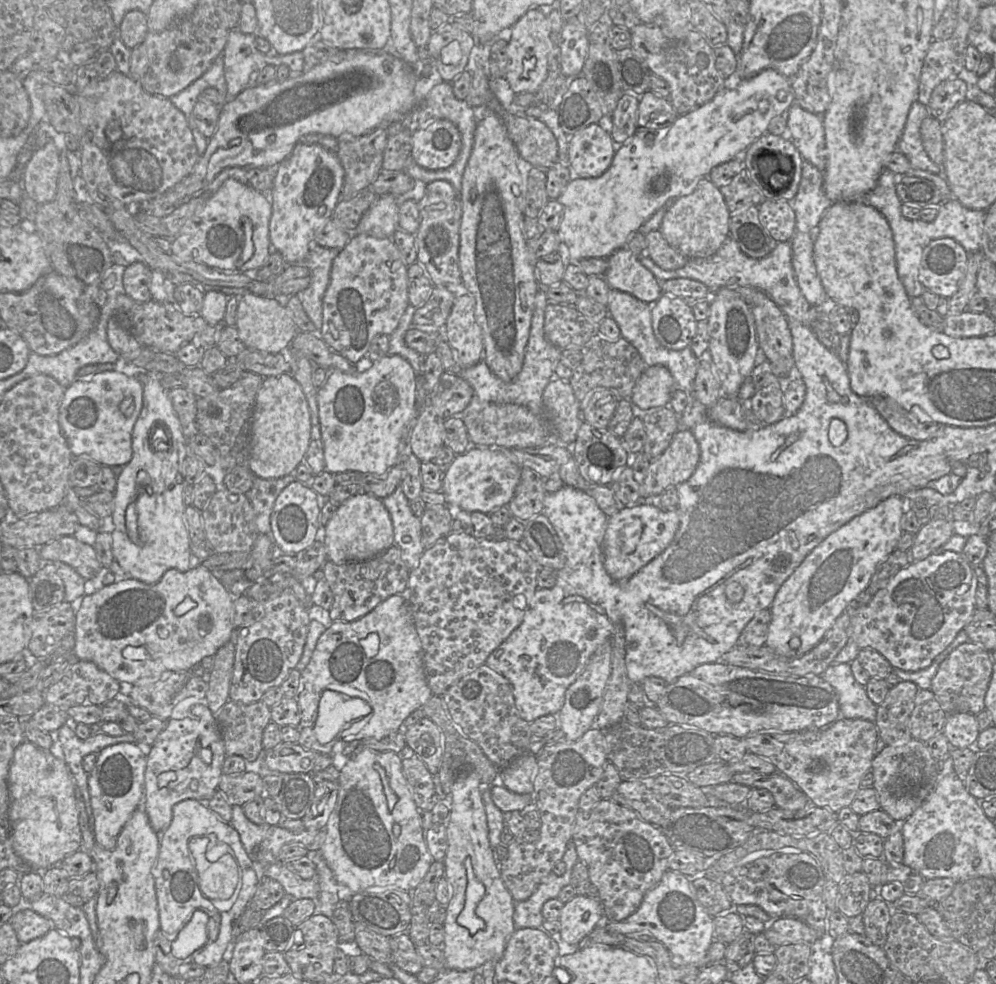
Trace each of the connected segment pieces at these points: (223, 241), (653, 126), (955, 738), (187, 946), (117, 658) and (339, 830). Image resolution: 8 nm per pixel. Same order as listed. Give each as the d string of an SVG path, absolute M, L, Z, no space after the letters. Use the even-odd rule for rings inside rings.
M230 178L207 197L177 234L170 255L176 262L194 261L215 269L256 271L273 250L269 233L271 216L272 204L268 193Z
M652 91L639 97L637 130L643 133L654 133L670 126L678 117L669 100L661 98Z
M971 713L948 714L943 733L948 738L951 748L974 746L980 734L976 715Z
M196 910L190 921L171 942L171 953L178 959L192 955L202 948L208 940L207 924L209 916L204 911Z
M199 565L195 568L190 568L186 572L181 572L178 569L168 569L161 579L155 584L146 584L137 579L127 579L121 582L105 585L100 590L93 594L85 594L79 602L72 602L73 609L76 614L74 636L75 646L74 655L79 660L87 660L95 663L100 669L110 674L120 683L128 683L133 685L144 685L155 682L165 676L167 673L190 670L190 668L198 663L205 656L214 656L217 650L233 638L233 597L220 580L213 572Z
M365 749L347 758L337 768L339 770L337 801L325 825L325 840L320 848L336 880L355 894L372 886L414 890L425 877L434 859L426 844L419 808L403 773L402 758L393 751ZM395 824L401 828L399 837L393 834Z

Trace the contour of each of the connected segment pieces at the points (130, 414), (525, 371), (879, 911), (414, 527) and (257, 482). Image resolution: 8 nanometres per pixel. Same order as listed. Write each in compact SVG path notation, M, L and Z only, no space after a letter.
M105 371L88 379L76 379L65 388L58 422L74 457L90 458L102 466L125 466L132 458L132 431L143 406L143 385L135 377Z
M540 286L535 296L530 334L521 371L513 380L503 381L489 369L483 360L471 367L462 368L458 376L467 381L473 389L473 397L462 414L481 411L490 404L505 403L522 405L534 414L543 414L543 391L548 383L556 378L554 369L562 353L562 350L552 345L545 336L544 317L548 304L545 288Z
M879 896L869 901L862 913L862 919L865 936L871 940L873 944L880 947L885 944L891 915L891 905Z
M399 485L389 496L380 499L388 511L394 533L394 544L399 547L407 569L415 569L425 550L422 544L421 523L411 511L409 500Z
M286 475L278 479L261 479L255 477L252 488L245 493L255 514L255 524L259 533L272 538L270 515L281 491L293 481L293 475Z

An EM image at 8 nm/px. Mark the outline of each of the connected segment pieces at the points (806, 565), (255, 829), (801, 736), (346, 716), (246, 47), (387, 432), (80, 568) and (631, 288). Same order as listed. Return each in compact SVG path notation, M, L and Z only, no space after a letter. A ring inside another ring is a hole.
M890 496L875 507L852 518L817 545L778 590L769 608L772 618L765 646L778 655L793 658L802 656L815 647L835 620L867 588L878 567L896 549L903 533L901 518L905 507L906 501L902 497Z
M232 806L230 825L238 832L245 851L254 862L256 851L270 827L268 824L257 825L251 822L244 814L243 808Z
M838 718L823 729L807 729L794 732L762 730L742 740L747 752L771 762L779 773L787 776L806 794L814 806L838 812L842 808L850 807L861 788L862 777L871 771L878 738L880 736L875 722L864 719Z
M324 690L319 701L317 718L313 724L299 729L298 744L307 750L331 755L333 745L345 737L343 731L371 711L371 706L362 698Z
M239 29L230 30L223 50L224 76L228 99L256 85L261 70L273 65L276 56L269 57L256 48L255 34L245 34Z
M386 355L362 372L345 373L327 370L324 384L317 390L317 404L323 442L325 471L331 474L354 472L361 475L382 475L396 464L398 446L404 429L416 420L415 372L399 355Z
M73 535L62 536L41 545L40 557L48 562L64 562L85 580L95 577L102 566L93 546L77 540Z
M626 247L618 249L607 261L608 268L603 277L611 289L628 293L648 304L655 303L663 294L661 288L662 282L649 269L642 265L639 257L632 254Z

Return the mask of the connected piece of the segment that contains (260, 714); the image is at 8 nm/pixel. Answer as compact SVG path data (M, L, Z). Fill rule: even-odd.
M228 700L215 714L226 755L239 755L249 762L263 757L262 735L271 722L271 708L261 700L245 705Z

